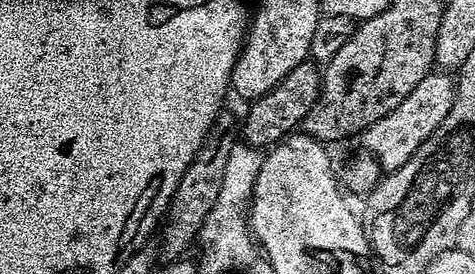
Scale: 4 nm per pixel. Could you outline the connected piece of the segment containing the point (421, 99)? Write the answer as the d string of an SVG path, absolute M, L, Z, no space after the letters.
M441 71L428 74L390 115L363 131L361 140L366 148L364 150L375 157L382 168L389 171L401 168L420 146L426 144L427 140L438 132L456 99L454 78L447 75L450 74Z

